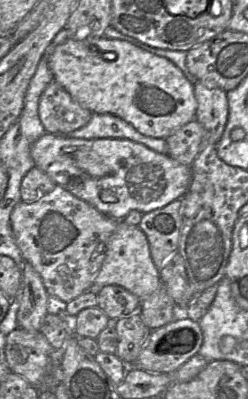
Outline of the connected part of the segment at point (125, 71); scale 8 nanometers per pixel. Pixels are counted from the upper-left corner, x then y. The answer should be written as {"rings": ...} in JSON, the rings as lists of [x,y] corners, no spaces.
{"rings":[[[105,36],[86,40],[68,38],[48,51],[53,80],[58,82],[82,107],[97,114],[113,114],[130,123],[145,136],[164,138],[196,119],[197,100],[194,85],[169,59],[145,51],[130,42]]]}

